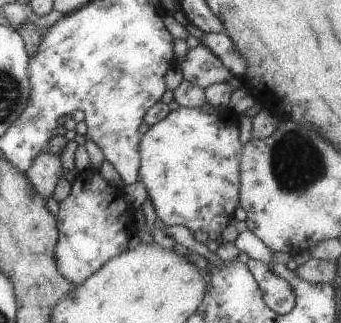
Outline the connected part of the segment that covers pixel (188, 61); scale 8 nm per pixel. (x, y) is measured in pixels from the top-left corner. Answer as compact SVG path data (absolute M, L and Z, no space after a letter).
M199 43L185 53L179 68L182 70L182 78L189 85L197 85L202 89L214 82L227 83L233 76L233 73L223 66L220 58Z

